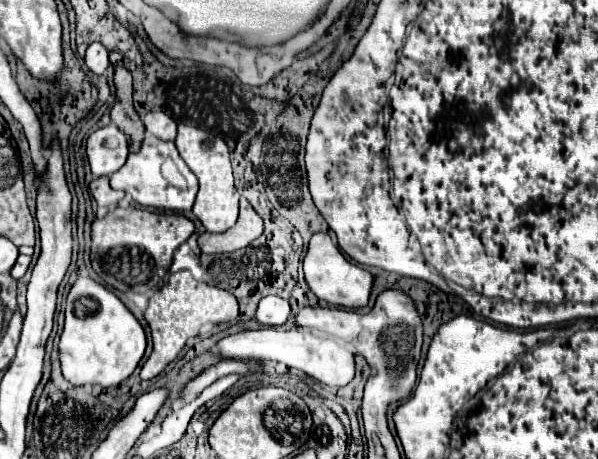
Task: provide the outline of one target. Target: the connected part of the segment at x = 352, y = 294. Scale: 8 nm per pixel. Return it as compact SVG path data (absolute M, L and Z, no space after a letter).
M328 234L312 236L306 256L304 256L304 274L306 274L306 282L310 290L328 304L348 306L348 308L358 308L358 306L368 304L368 296L372 290L372 274L364 270L362 266L350 262Z

